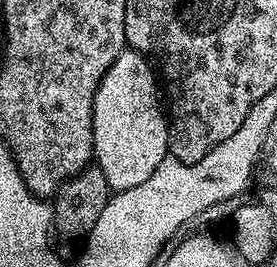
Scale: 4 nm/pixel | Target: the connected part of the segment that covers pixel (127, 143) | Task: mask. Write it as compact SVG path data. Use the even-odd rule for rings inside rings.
M126 49L115 57L103 77L93 106L93 159L107 177L110 192L143 185L169 155L169 121L154 64L137 51Z

